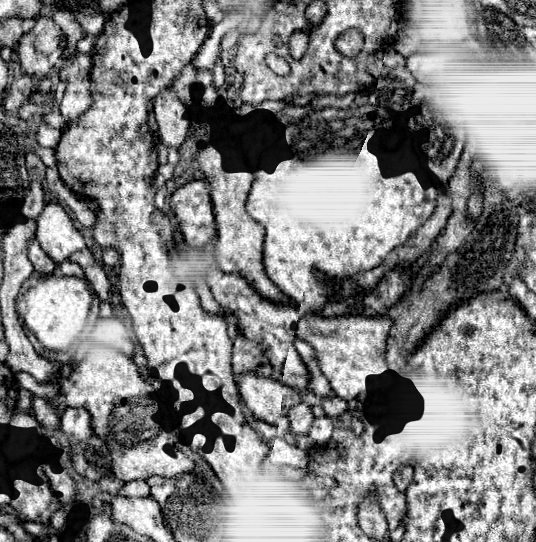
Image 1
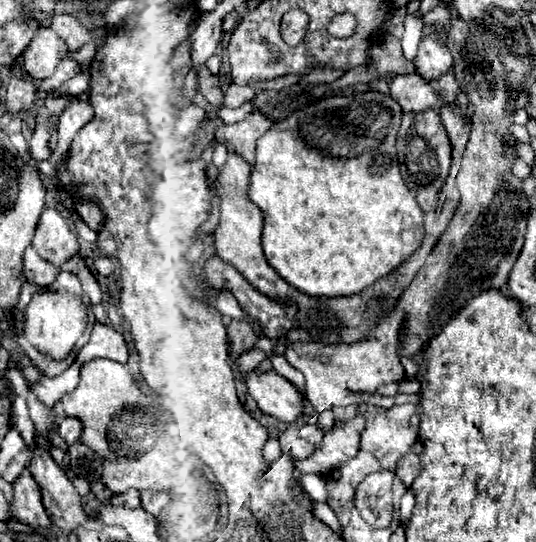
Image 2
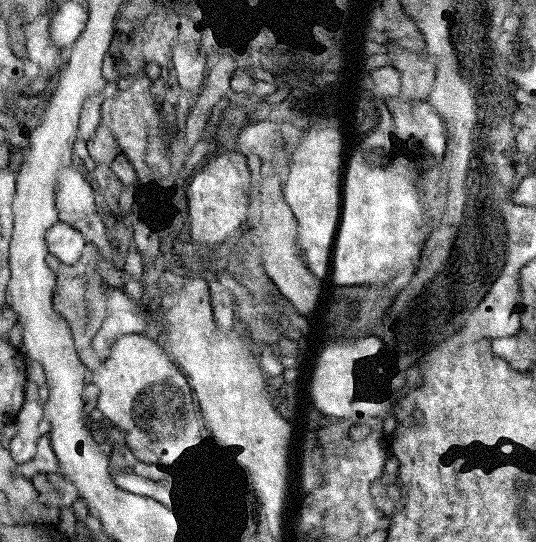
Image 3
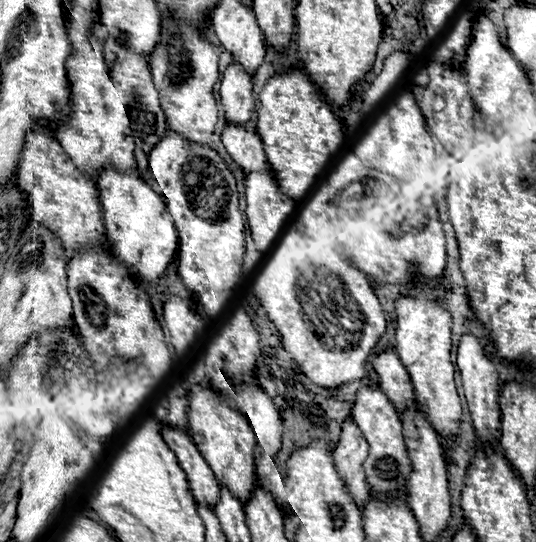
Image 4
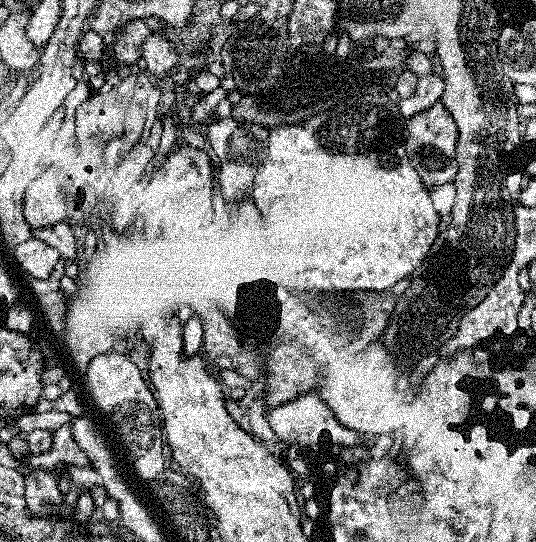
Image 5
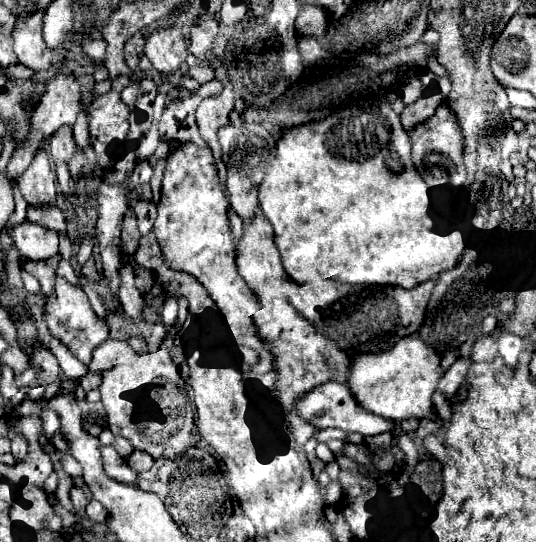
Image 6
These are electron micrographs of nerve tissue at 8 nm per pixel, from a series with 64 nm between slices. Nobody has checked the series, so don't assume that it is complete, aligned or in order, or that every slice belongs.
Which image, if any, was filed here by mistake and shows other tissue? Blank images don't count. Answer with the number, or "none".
4

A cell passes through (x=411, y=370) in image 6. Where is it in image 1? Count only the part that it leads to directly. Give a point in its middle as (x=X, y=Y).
(x=352, y=349)

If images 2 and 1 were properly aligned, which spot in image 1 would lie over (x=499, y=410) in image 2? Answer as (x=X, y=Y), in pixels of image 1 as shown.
(x=495, y=420)

